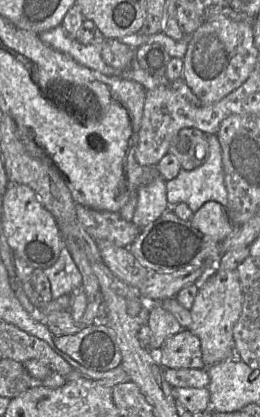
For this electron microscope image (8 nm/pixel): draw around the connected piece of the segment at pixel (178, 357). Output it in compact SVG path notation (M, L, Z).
M187 328L167 338L156 356L164 369L205 368L200 340Z

